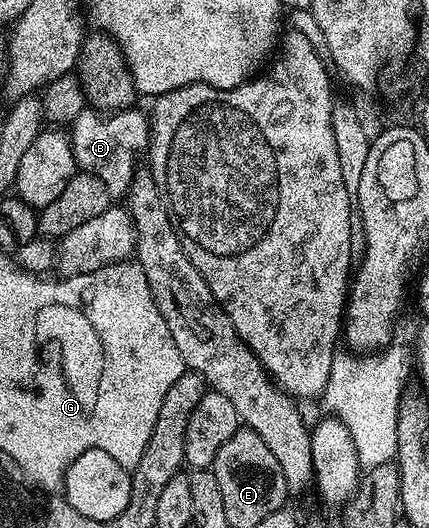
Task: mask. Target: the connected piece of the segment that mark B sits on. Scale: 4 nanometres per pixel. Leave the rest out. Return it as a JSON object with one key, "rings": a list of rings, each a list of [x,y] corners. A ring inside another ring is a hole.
{"rings":[[[86,108],[70,123],[72,155],[77,167],[85,174],[93,174],[102,180],[113,199],[120,200],[127,195],[132,178],[138,169],[136,161],[140,153],[150,146],[150,118],[140,108],[129,108],[115,112],[101,112]]]}

